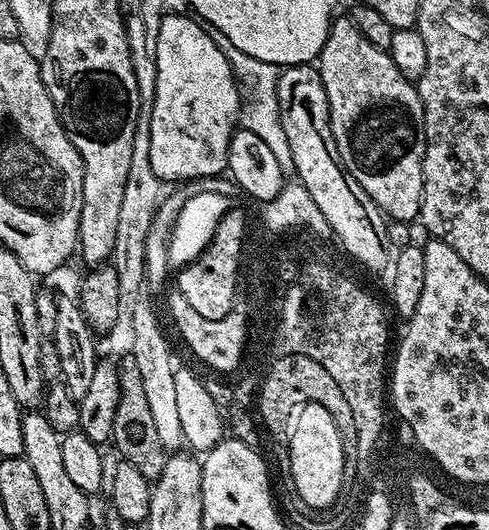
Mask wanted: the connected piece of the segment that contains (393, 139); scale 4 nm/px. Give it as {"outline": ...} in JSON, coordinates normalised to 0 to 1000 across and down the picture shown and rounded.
{"outline":[[[714,30],[685,32],[675,43],[667,81],[650,100],[646,123],[663,174],[671,181],[675,240],[695,287],[699,315],[710,328],[728,332],[728,347],[761,370],[775,396],[791,413],[808,419],[845,421],[855,411],[863,383],[863,304],[871,292],[871,243],[863,238],[867,204],[855,179],[855,164],[836,155],[810,128],[802,106],[744,75],[736,53]]]}

